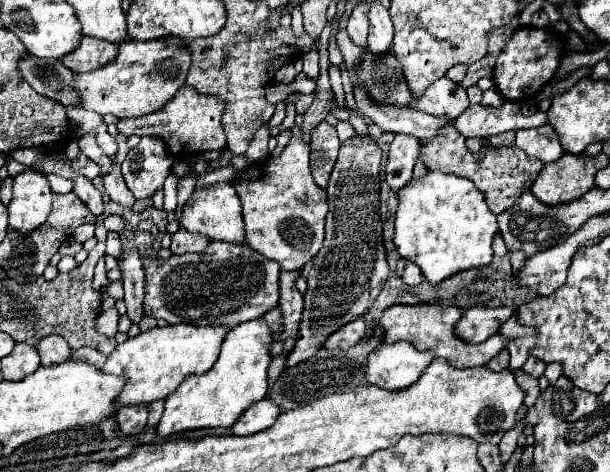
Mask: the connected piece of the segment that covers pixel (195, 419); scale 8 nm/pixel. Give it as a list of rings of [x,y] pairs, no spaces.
[[[264,319],[248,321],[234,327],[226,341],[222,343],[222,353],[214,367],[204,375],[190,375],[180,385],[178,391],[166,397],[164,415],[156,427],[158,437],[168,437],[182,431],[192,429],[208,429],[208,427],[224,427],[228,429],[242,417],[242,413],[252,405],[252,401],[260,401],[266,397],[268,389],[268,365],[270,353],[268,345],[274,339]]]

